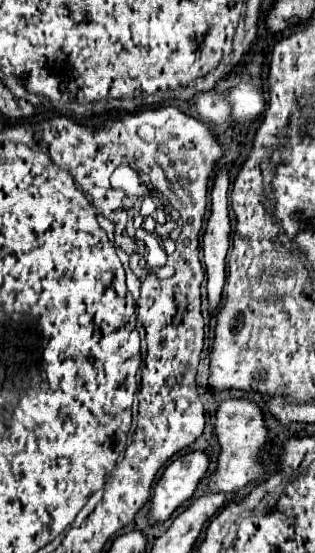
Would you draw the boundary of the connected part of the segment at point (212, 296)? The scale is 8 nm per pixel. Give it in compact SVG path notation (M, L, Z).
M220 172L212 188L212 212L206 222L206 232L202 238L202 252L204 252L204 264L206 264L208 312L214 312L222 300L228 246L230 246L228 174Z

